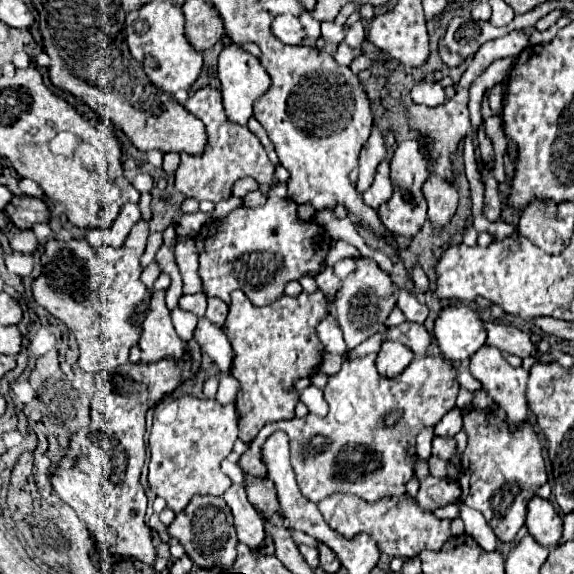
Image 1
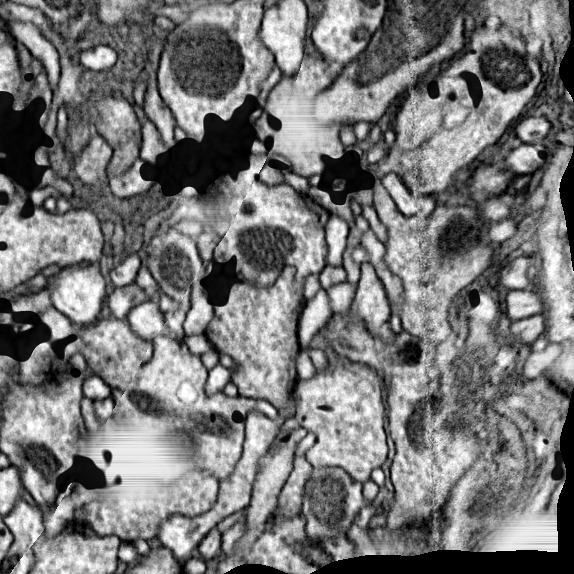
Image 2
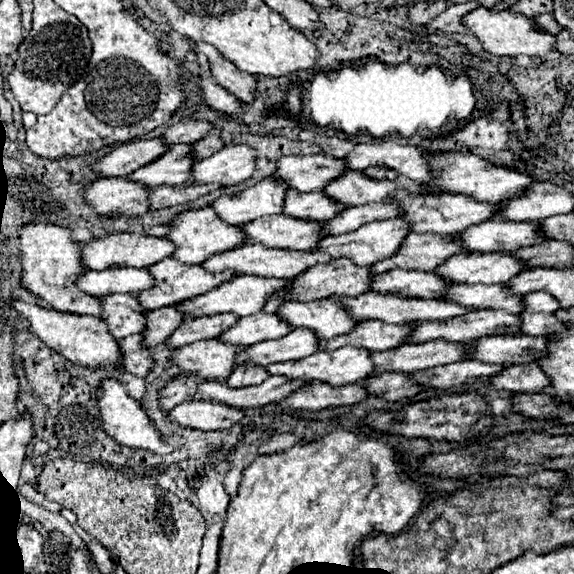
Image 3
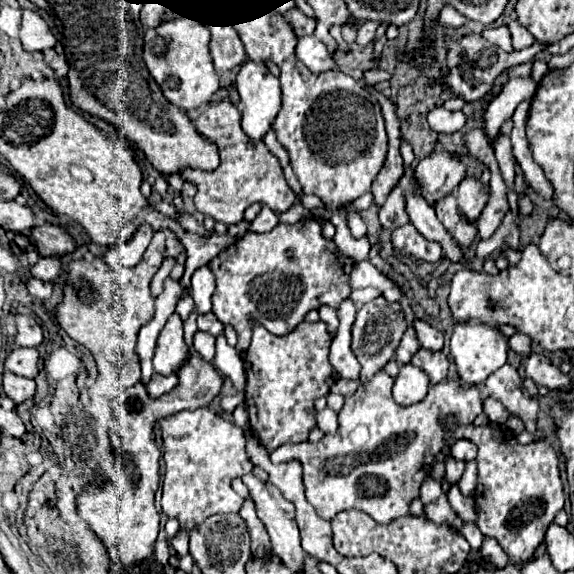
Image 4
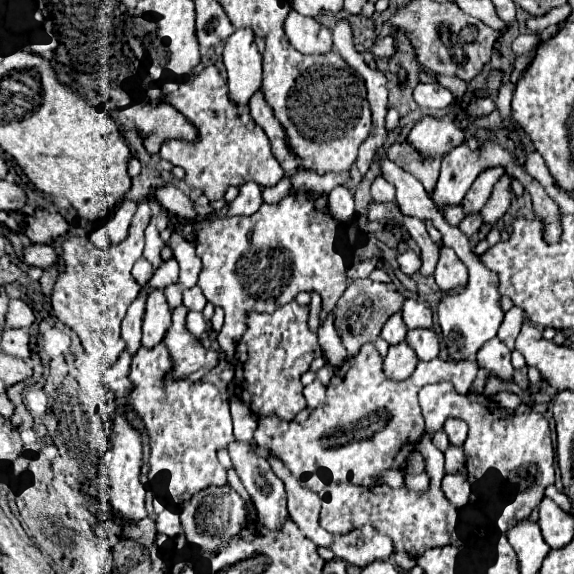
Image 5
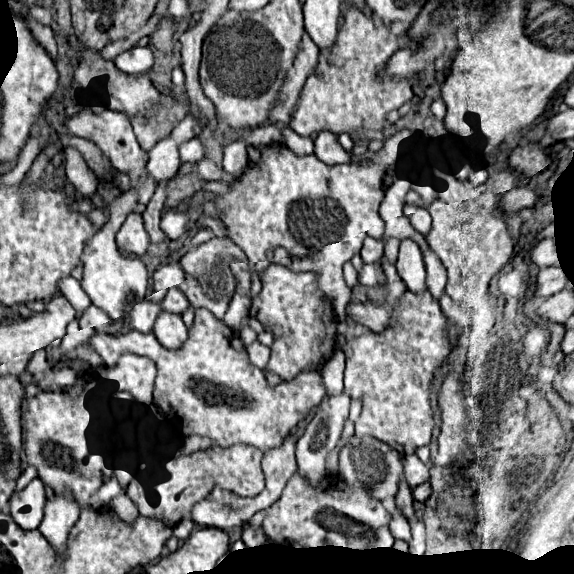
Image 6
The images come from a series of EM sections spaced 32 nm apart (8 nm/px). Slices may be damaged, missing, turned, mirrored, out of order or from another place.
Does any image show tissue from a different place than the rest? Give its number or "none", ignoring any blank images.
3

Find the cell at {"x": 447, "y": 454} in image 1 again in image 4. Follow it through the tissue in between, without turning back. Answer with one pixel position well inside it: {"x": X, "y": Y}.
{"x": 454, "y": 469}

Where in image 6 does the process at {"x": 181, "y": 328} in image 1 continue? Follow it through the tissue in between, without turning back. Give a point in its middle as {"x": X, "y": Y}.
{"x": 367, "y": 275}

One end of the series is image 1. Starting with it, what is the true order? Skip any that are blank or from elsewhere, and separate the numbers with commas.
1, 2, 4, 5, 6

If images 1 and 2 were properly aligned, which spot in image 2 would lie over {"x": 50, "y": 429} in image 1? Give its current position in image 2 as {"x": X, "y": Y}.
{"x": 482, "y": 395}

